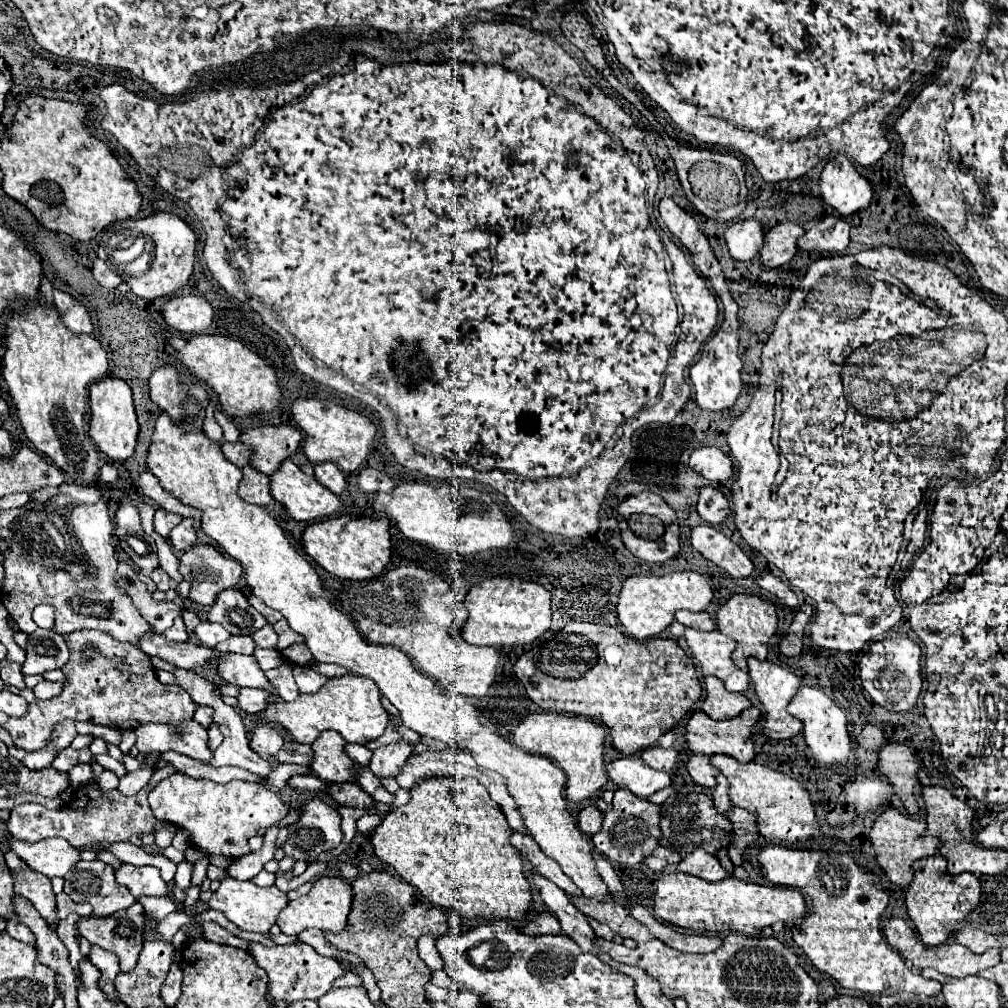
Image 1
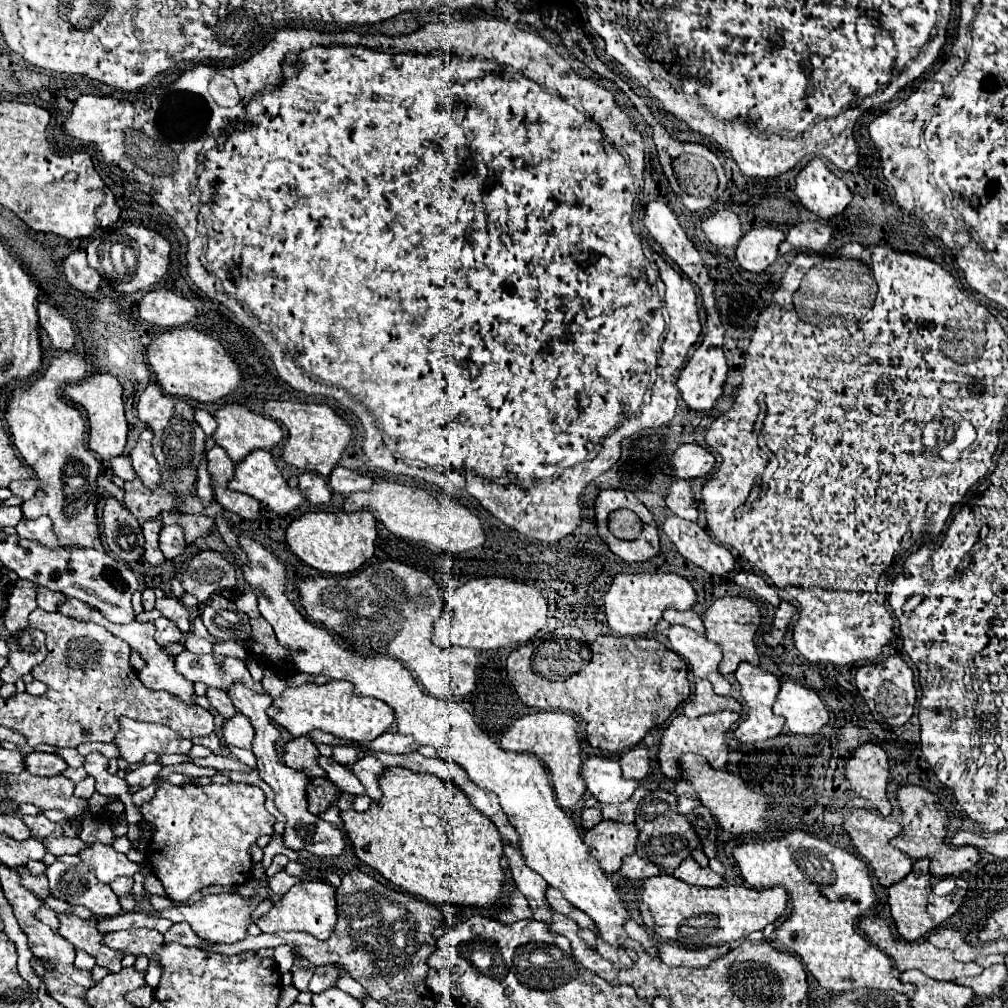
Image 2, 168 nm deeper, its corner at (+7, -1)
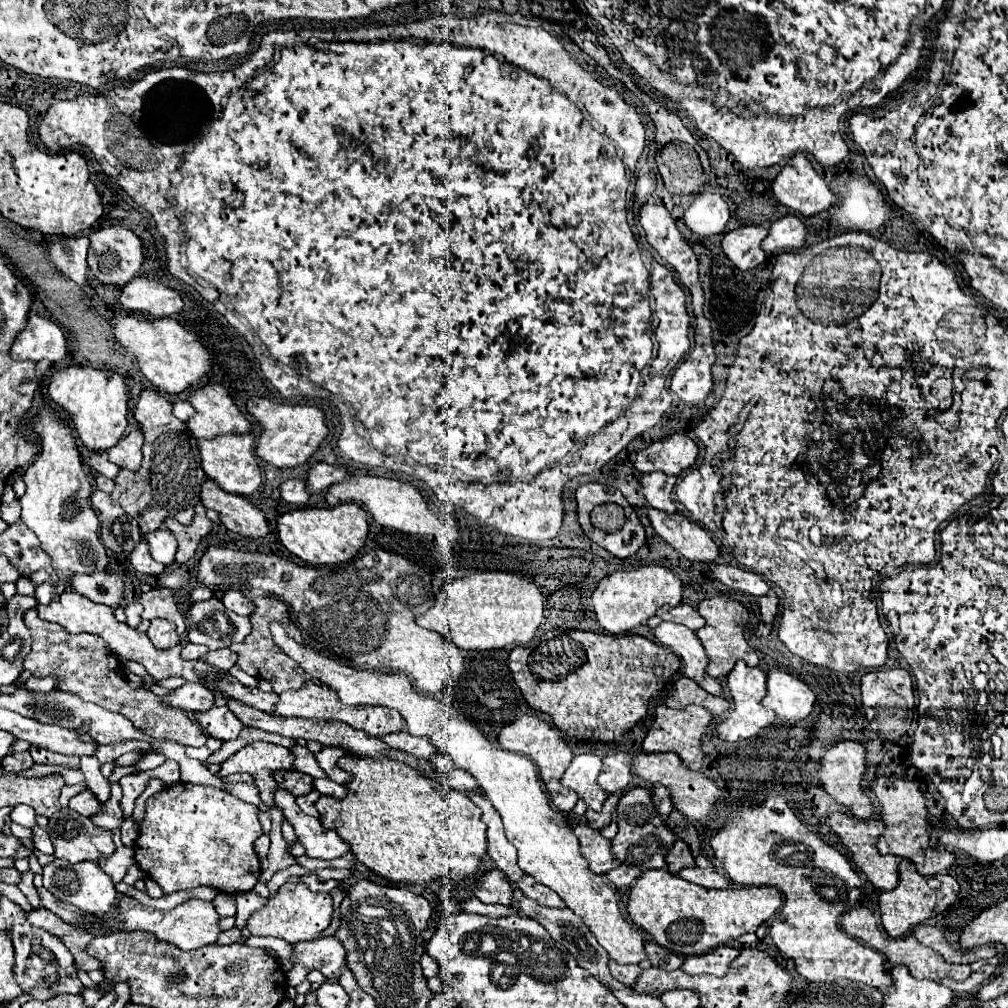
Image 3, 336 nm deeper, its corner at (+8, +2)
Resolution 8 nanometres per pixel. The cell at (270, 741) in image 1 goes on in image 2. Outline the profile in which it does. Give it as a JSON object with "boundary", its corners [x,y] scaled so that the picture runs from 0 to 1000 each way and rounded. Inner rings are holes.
{"boundary":[[[234,708],[232,712],[222,716],[222,726],[220,732],[224,734],[224,738],[228,740],[236,740],[236,742],[250,742],[250,734],[252,734],[252,722],[246,714],[246,710],[242,708]]]}

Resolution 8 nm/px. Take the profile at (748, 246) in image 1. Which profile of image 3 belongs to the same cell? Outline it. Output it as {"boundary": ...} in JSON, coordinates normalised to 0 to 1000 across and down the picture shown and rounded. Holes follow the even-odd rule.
{"boundary":[[[695,189],[688,201],[678,209],[678,221],[691,233],[713,233],[723,219],[723,203],[713,191]]]}

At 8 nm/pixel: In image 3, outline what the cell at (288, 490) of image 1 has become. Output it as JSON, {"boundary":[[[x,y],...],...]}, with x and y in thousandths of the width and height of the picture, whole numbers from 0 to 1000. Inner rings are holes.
{"boundary":[[[217,432],[213,436],[195,436],[199,461],[207,475],[211,475],[219,485],[235,491],[251,491],[259,483],[259,467],[253,453],[253,434],[251,432]]]}

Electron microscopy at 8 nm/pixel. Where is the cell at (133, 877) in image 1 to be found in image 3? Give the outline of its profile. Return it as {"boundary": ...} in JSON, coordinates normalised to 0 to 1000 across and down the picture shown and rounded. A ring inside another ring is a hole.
{"boundary":[[[68,801],[49,813],[47,826],[55,840],[55,850],[68,856],[96,854],[100,848],[110,848],[114,844],[108,824],[96,822],[88,811]]]}

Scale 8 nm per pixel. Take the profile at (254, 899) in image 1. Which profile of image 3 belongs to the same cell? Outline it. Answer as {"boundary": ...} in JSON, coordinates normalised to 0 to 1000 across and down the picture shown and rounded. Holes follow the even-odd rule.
{"boundary":[[[122,888],[116,896],[116,906],[112,908],[114,912],[114,920],[116,924],[144,924],[156,930],[156,934],[162,934],[166,938],[174,938],[182,943],[189,943],[189,941],[197,941],[201,938],[209,938],[213,936],[217,924],[215,914],[219,912],[213,904],[213,900],[209,898],[209,894],[199,894],[199,892],[188,892],[182,898],[176,898],[170,904],[158,904],[152,900],[146,900],[138,894],[134,894],[132,890]]]}

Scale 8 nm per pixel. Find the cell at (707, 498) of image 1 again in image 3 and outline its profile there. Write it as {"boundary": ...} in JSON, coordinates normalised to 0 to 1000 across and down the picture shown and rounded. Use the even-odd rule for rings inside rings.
{"boundary":[[[642,469],[636,471],[634,481],[636,481],[636,491],[640,493],[642,503],[660,507],[660,509],[670,509],[670,499],[666,497],[668,483],[672,479],[672,473],[664,473],[660,469]]]}

